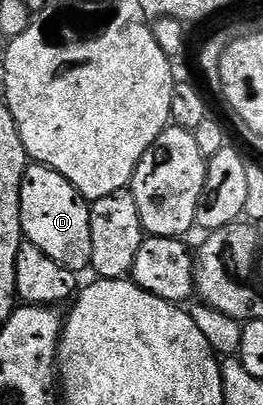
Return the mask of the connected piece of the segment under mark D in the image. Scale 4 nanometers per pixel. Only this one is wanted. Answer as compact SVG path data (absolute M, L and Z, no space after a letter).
M33 162L22 177L22 229L25 240L42 249L46 257L58 261L58 265L68 267L77 273L83 273L84 270L87 272L91 268L89 200L80 195L78 189L74 189L74 185L70 185L70 181L62 177L62 173L45 167L43 163Z

